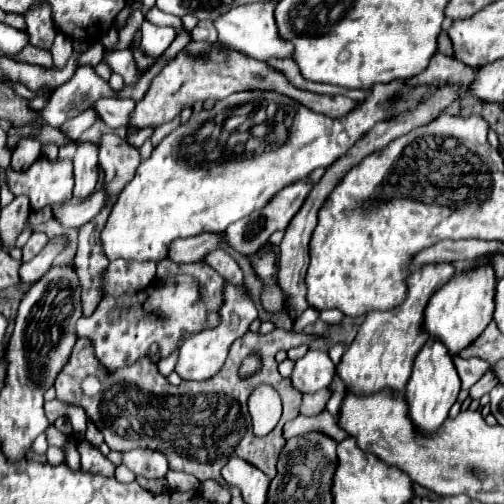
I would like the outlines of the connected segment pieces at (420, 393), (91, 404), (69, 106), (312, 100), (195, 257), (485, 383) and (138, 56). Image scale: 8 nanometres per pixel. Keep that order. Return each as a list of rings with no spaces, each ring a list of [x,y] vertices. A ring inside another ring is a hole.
[[[428,339],[424,349],[418,353],[412,369],[412,377],[406,387],[406,403],[408,403],[408,417],[412,419],[414,427],[418,429],[420,437],[432,435],[446,419],[450,407],[456,403],[460,393],[460,377],[454,369],[452,357],[448,355],[446,347],[438,339]]]
[[[274,329],[268,335],[246,333],[232,343],[222,371],[218,371],[212,379],[182,381],[178,387],[170,385],[146,357],[132,363],[132,367],[108,373],[104,367],[100,367],[96,355],[92,355],[92,343],[88,343],[88,339],[78,339],[68,363],[56,377],[56,397],[66,403],[82,405],[86,415],[104,433],[104,439],[112,451],[130,451],[132,447],[162,451],[168,457],[172,471],[190,473],[200,481],[214,479],[220,485],[224,485],[220,469],[224,467],[226,459],[232,457],[240,457],[262,469],[268,477],[274,477],[278,453],[284,445],[282,425],[300,415],[302,399],[302,395],[292,387],[290,379],[276,371],[278,363],[274,355],[278,349],[288,351],[290,347],[306,345],[316,339],[318,335],[288,333],[282,329]],[[254,353],[260,355],[260,369],[250,377],[240,377],[242,361]],[[62,373],[68,381],[62,381]],[[260,385],[272,385],[280,393],[284,405],[278,427],[266,437],[254,435],[248,413],[248,397]],[[120,395],[124,395],[124,399]]]
[[[82,65],[68,83],[56,87],[50,103],[42,109],[42,119],[54,127],[62,125],[102,97],[116,97],[116,91],[96,73],[92,65]]]
[[[216,41],[212,43],[212,51],[208,55],[190,55],[186,51],[180,51],[162,71],[160,75],[156,75],[156,79],[150,85],[150,91],[146,93],[146,97],[136,103],[136,109],[132,113],[130,125],[136,125],[138,129],[144,127],[158,127],[162,123],[172,121],[174,117],[178,117],[182,113],[184,107],[194,107],[194,103],[198,101],[206,101],[206,99],[224,99],[230,93],[236,91],[254,91],[254,89],[262,89],[262,91],[278,91],[284,93],[296,101],[300,101],[302,105],[306,105],[308,109],[316,111],[316,113],[324,113],[328,117],[342,117],[348,111],[354,109],[354,101],[342,95],[318,95],[318,93],[310,93],[310,91],[302,91],[296,89],[282,71],[270,67],[268,63],[250,59],[248,55],[230,49],[228,45]]]
[[[200,233],[192,239],[176,239],[172,247],[168,247],[168,259],[174,263],[194,263],[200,261],[206,253],[218,247],[222,235],[218,233]]]
[[[486,371],[486,373],[480,377],[480,381],[470,389],[470,397],[472,397],[472,399],[480,399],[482,395],[490,393],[494,387],[496,387],[496,375],[492,375],[490,371]]]
[[[139,28],[136,32],[134,39],[132,40],[132,45],[130,46],[130,49],[134,53],[134,57],[136,59],[136,63],[138,63],[138,67],[140,67],[142,71],[146,72],[155,63],[156,59],[152,57],[147,57],[142,53],[142,51],[140,51],[140,47],[138,47],[138,45],[140,44],[140,39],[141,28]]]

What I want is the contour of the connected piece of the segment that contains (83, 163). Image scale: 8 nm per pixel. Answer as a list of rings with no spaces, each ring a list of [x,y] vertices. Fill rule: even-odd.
[[[90,141],[80,143],[72,161],[74,161],[74,179],[76,179],[74,195],[78,199],[88,199],[88,195],[94,193],[100,179],[96,145]]]

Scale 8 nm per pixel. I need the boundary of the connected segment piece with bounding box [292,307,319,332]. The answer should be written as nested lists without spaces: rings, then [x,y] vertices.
[[[308,308],[304,313],[294,322],[292,332],[300,332],[307,325],[315,323],[319,318],[319,311],[314,308]]]

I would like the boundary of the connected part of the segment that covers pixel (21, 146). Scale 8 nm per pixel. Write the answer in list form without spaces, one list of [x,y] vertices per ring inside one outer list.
[[[20,139],[12,151],[12,167],[16,171],[30,167],[42,153],[42,143],[36,139]]]

